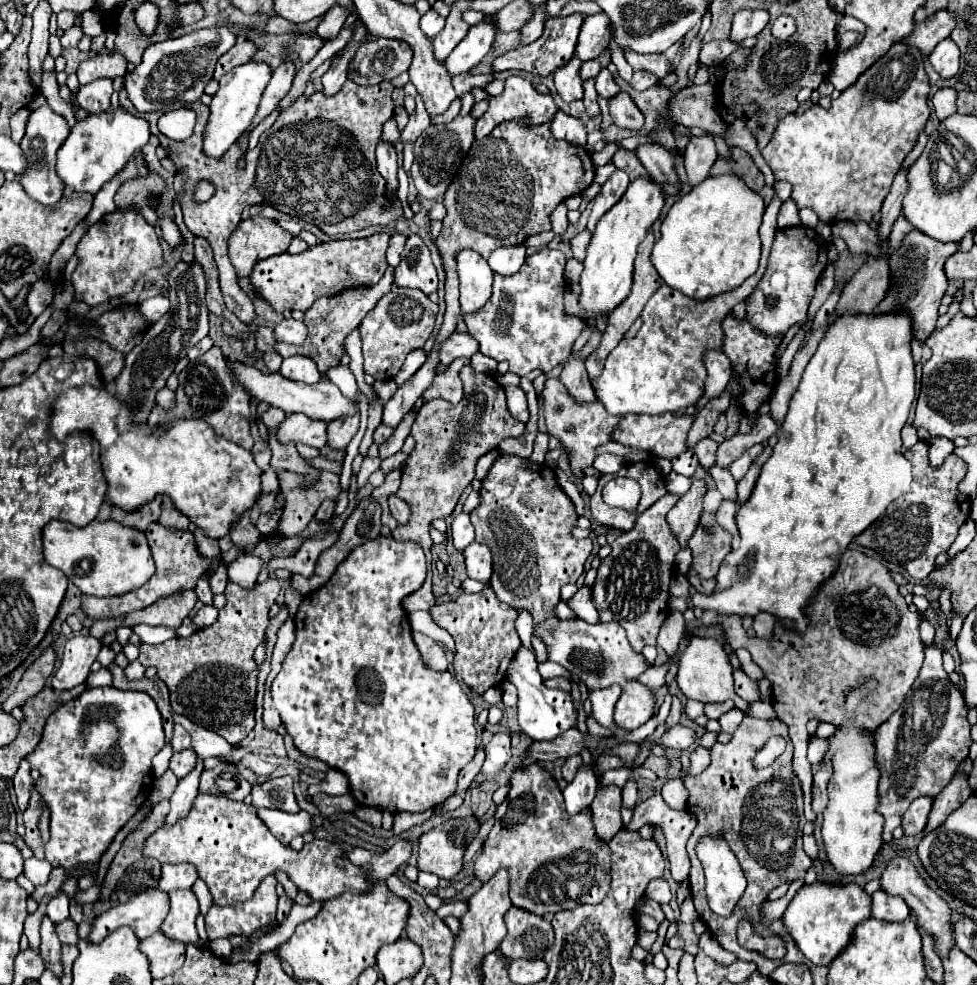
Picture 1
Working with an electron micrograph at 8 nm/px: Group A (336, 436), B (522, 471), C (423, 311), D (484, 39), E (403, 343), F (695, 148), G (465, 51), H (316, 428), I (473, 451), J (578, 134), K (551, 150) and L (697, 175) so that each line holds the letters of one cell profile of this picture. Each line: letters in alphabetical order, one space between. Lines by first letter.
A
B
C E
D G
F L
H
I
J
K

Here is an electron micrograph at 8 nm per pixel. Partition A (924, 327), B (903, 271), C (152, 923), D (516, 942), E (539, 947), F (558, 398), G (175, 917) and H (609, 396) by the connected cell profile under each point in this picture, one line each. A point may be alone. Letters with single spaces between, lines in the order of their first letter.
A B
C
D E
F
G
H

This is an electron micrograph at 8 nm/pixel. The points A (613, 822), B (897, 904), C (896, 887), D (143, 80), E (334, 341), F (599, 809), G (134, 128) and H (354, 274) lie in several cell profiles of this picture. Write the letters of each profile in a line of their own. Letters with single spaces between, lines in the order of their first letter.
A F
B
C
D
E
G
H

